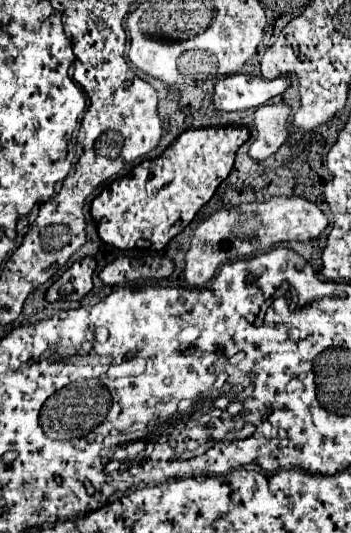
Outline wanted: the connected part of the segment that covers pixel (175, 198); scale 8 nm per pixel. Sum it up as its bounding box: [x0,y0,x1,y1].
[90,126,250,250]

